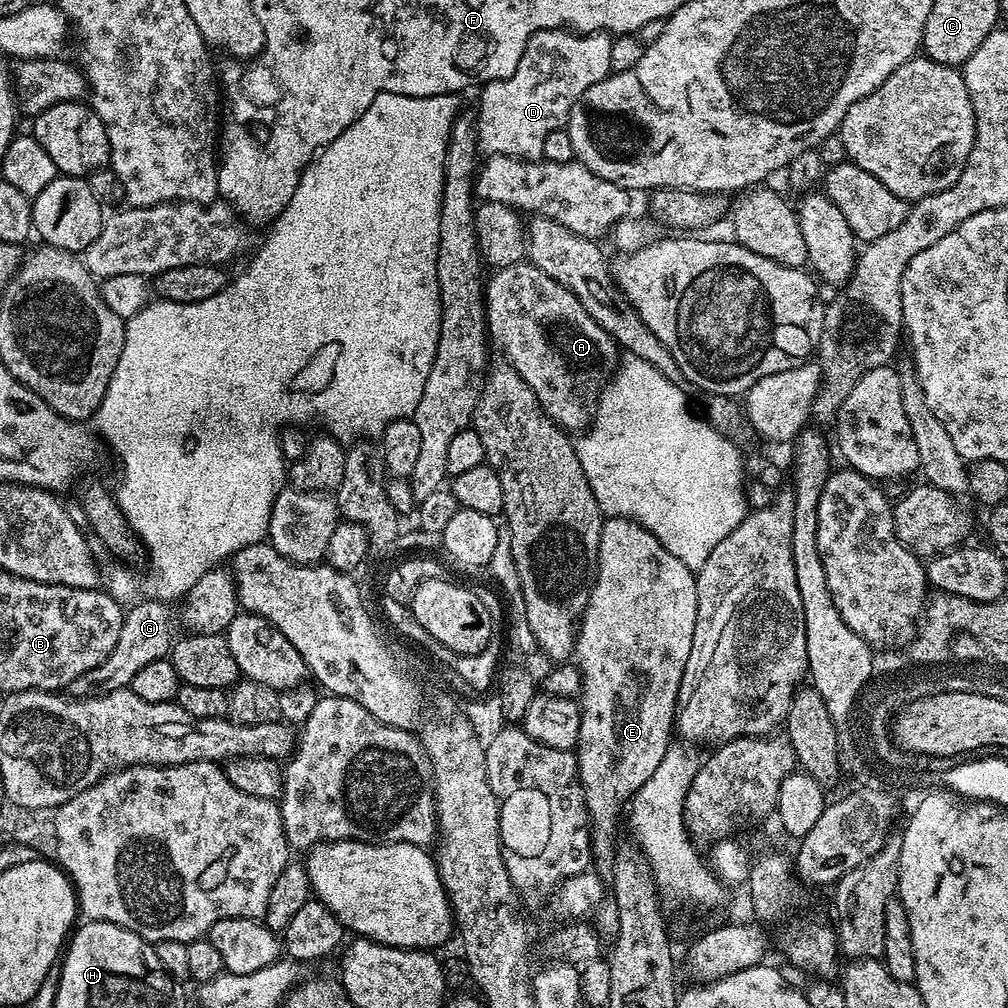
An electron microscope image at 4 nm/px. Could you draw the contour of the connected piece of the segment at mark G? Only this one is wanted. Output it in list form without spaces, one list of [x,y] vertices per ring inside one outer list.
[[[151,598],[133,603],[124,613],[124,625],[122,634],[118,634],[118,646],[114,646],[114,650],[110,650],[103,662],[94,666],[94,670],[86,670],[86,674],[74,678],[74,682],[68,684],[67,695],[73,698],[105,696],[107,692],[128,688],[134,674],[138,674],[142,666],[165,659],[178,639],[178,616],[175,611],[171,612],[168,608],[171,607],[165,601]]]

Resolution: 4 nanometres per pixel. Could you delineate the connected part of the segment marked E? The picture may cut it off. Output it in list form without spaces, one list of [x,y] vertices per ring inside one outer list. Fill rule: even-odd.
[[[614,516],[605,519],[600,531],[598,542],[598,562],[596,563],[596,580],[592,583],[592,593],[588,599],[588,605],[584,611],[584,617],[580,620],[576,647],[574,649],[574,660],[579,665],[581,672],[581,690],[578,697],[580,705],[580,742],[575,749],[576,761],[580,767],[580,788],[584,791],[584,801],[588,811],[588,823],[592,829],[592,864],[595,871],[604,878],[611,877],[616,861],[616,845],[618,837],[616,831],[620,828],[620,811],[625,811],[626,805],[636,795],[641,786],[658,770],[658,762],[666,754],[666,750],[673,743],[674,717],[676,715],[676,699],[682,682],[682,674],[686,670],[686,658],[690,658],[690,642],[694,642],[694,626],[698,618],[698,594],[696,593],[696,573],[691,572],[650,530],[646,530],[641,524],[633,520],[627,520],[624,516]]]

